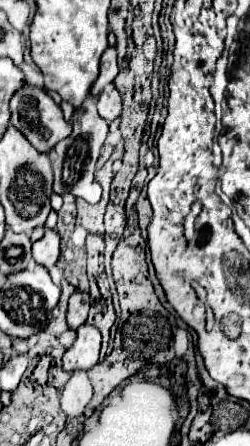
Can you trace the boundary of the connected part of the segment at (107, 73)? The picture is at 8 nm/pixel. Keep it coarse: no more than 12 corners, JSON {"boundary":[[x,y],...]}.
{"boundary":[[107,48],[101,56],[99,76],[89,96],[99,96],[117,76],[117,50]]}

